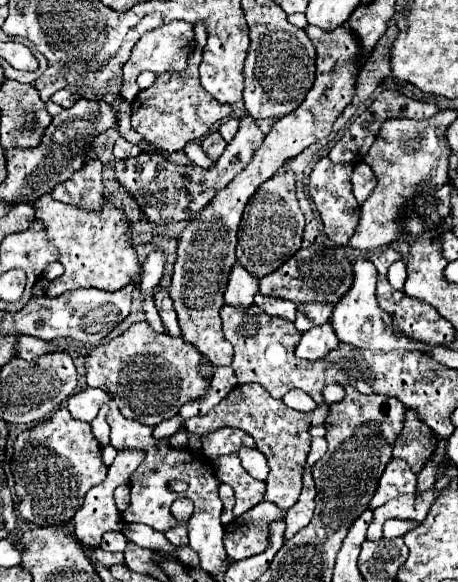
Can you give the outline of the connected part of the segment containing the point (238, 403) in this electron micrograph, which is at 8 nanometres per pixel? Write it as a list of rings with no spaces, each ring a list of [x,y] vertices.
[[[242,384],[236,386],[220,404],[216,404],[206,416],[194,416],[186,420],[186,430],[188,430],[188,448],[198,450],[200,448],[200,438],[208,432],[214,432],[216,428],[238,428],[246,434],[250,434],[258,446],[258,450],[266,456],[270,474],[266,478],[266,498],[274,502],[280,510],[288,510],[296,504],[300,496],[300,486],[302,486],[302,470],[304,462],[308,456],[308,428],[316,424],[324,424],[326,420],[328,406],[320,404],[314,412],[296,412],[288,408],[282,400],[274,400],[260,384]]]

